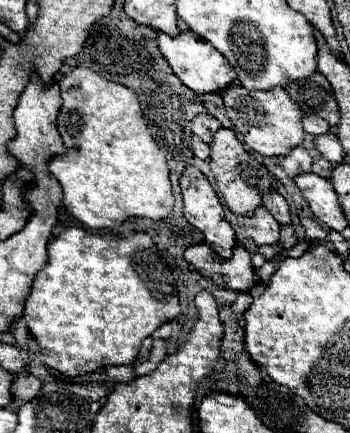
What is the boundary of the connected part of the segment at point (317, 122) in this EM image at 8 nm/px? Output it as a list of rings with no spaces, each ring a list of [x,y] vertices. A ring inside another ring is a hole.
[[[305,115],[303,125],[305,125],[305,131],[311,135],[325,135],[331,131],[331,125],[317,115]]]

